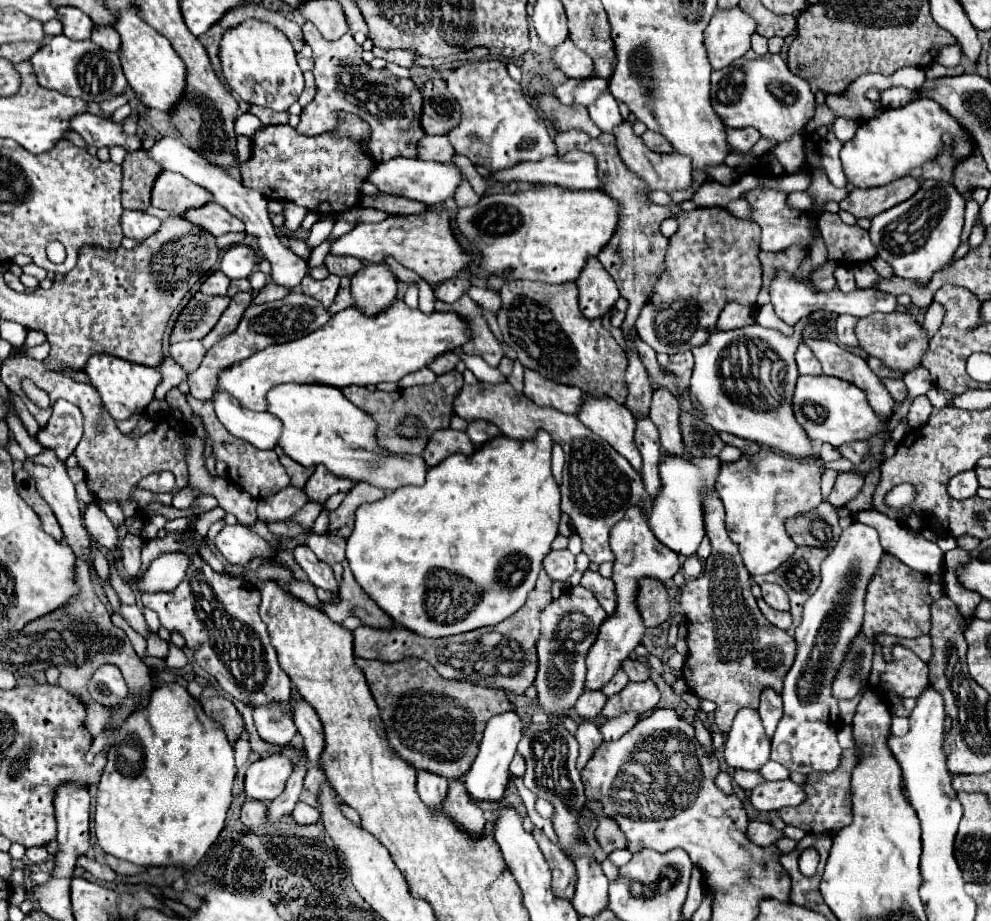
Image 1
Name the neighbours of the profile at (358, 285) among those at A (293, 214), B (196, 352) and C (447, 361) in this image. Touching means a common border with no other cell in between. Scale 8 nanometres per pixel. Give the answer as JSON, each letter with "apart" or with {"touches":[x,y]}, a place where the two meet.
{"A":"apart","B":"apart","C":"apart"}

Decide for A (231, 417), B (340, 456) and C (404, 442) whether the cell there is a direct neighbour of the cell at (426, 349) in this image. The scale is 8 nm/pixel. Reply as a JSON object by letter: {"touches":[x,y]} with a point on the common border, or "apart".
{"A":{"touches":[239,401]},"B":{"touches":[298,383]},"C":{"touches":[355,385]}}

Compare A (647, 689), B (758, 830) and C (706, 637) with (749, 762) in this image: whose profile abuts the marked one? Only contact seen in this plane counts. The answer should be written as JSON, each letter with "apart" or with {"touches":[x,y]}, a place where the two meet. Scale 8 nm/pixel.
{"A":"apart","B":"apart","C":{"touches":[736,713]}}

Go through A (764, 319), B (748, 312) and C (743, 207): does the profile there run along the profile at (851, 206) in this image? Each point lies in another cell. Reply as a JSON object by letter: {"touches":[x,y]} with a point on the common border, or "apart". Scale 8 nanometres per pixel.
{"A":"apart","B":"apart","C":"apart"}

